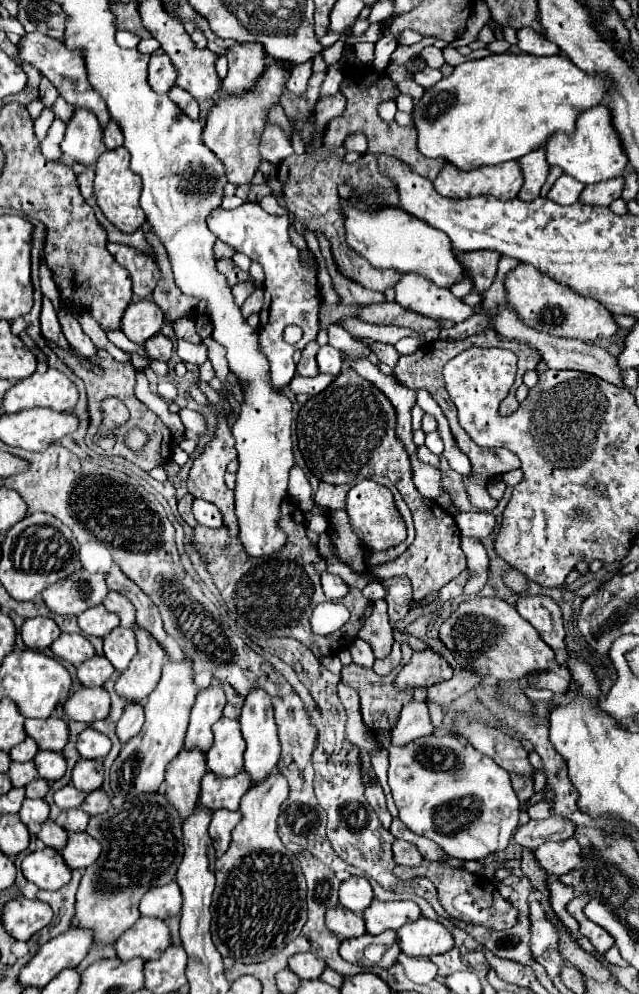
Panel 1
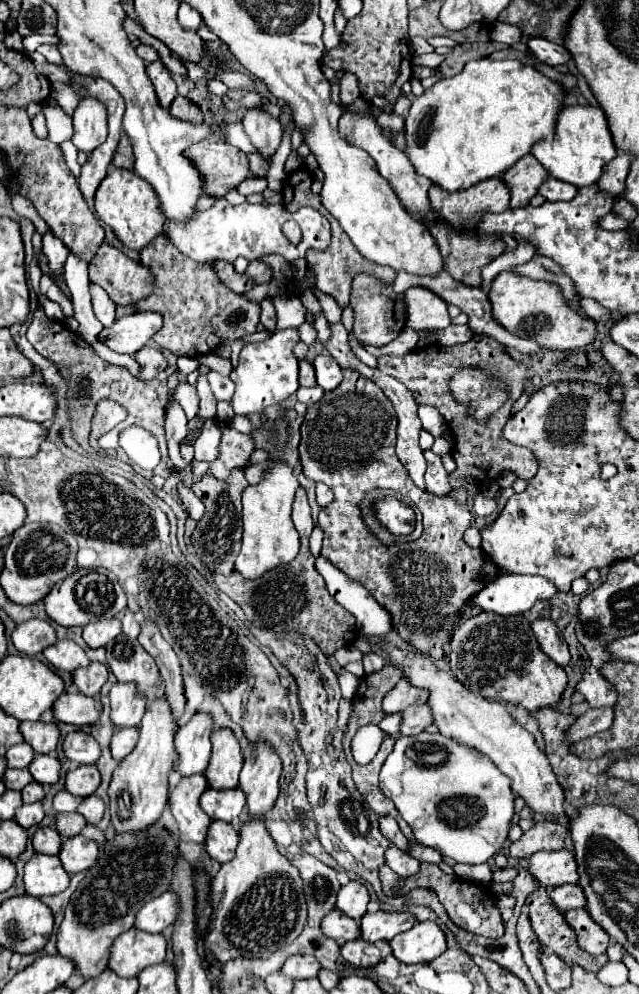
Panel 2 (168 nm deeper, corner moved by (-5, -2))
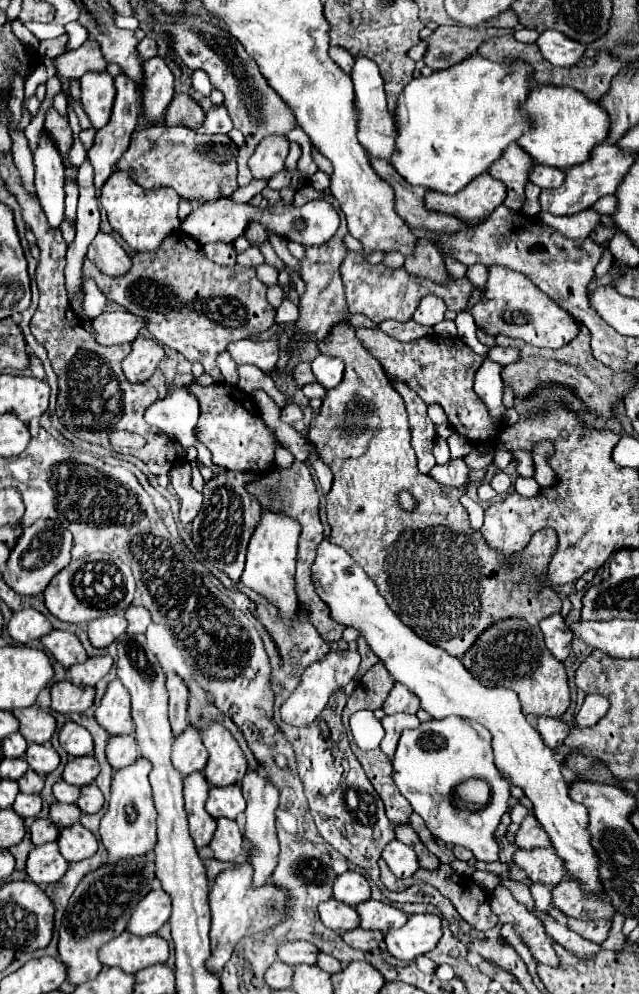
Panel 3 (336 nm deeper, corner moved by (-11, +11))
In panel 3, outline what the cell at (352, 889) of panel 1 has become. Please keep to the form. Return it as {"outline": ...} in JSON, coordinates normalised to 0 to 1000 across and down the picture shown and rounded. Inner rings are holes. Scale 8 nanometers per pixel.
{"outline":[[[538,877],[523,885],[520,901],[532,907],[541,907],[545,911],[557,911],[579,903],[579,891],[573,883],[560,877]]]}

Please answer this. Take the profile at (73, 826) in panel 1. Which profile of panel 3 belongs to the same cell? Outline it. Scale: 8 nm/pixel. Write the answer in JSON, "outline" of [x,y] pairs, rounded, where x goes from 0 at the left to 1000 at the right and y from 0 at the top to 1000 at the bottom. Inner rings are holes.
{"outline":[[[85,807],[78,811],[78,825],[88,829],[91,835],[113,831],[125,825],[125,813],[119,809],[100,809],[100,807]]]}

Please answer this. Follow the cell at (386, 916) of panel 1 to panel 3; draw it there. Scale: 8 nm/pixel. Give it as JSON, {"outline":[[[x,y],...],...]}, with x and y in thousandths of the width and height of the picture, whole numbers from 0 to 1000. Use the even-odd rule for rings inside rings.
{"outline":[[[573,905],[557,911],[563,920],[563,932],[570,936],[610,936],[610,934],[626,934],[635,930],[638,920],[632,920],[623,913],[613,913],[601,907],[592,905]]]}

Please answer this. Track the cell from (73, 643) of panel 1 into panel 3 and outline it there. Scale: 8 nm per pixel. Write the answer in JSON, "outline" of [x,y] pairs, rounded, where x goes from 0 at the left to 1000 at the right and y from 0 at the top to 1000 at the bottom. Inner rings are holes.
{"outline":[[[81,634],[78,638],[66,640],[63,646],[69,652],[85,660],[88,666],[94,666],[100,672],[110,672],[113,668],[135,666],[135,654],[128,652],[119,638],[100,636],[100,634]]]}

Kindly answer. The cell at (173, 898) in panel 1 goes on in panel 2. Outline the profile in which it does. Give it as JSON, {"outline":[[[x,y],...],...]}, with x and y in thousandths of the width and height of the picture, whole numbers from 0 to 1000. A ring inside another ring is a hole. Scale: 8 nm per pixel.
{"outline":[[[260,896],[250,902],[235,904],[213,921],[213,933],[228,939],[250,939],[269,931],[279,923],[279,900]]]}

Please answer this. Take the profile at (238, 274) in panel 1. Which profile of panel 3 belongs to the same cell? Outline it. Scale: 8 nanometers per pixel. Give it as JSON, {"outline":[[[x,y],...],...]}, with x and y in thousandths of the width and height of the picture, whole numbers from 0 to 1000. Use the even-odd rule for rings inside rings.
{"outline":[[[335,243],[335,245],[319,245],[319,256],[332,264],[344,268],[366,268],[369,266],[369,252],[363,245],[351,243]]]}

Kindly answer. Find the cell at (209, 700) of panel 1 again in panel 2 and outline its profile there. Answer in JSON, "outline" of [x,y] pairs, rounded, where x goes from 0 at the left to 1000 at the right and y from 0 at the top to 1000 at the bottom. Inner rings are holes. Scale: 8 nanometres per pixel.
{"outline":[[[304,717],[300,723],[275,735],[275,756],[282,758],[275,776],[282,780],[319,778],[329,766],[329,739],[335,735],[335,727],[329,727],[329,719]]]}

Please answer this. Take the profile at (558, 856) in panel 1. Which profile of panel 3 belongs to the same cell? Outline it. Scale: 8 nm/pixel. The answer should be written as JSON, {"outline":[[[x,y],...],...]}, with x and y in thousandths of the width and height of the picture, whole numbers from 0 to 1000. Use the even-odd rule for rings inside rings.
{"outline":[[[836,853],[836,855],[808,855],[801,861],[804,871],[823,877],[833,887],[870,891],[883,885],[883,871],[876,863],[861,853]]]}

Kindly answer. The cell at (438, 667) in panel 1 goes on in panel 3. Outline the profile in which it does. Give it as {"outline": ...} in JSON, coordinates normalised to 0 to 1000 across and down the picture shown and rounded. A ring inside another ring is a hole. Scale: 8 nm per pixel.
{"outline":[[[617,688],[613,696],[607,698],[598,714],[604,716],[604,720],[610,718],[623,718],[623,716],[635,716],[635,718],[651,718],[657,712],[657,704],[651,700],[645,700],[645,696],[629,690],[629,688]]]}

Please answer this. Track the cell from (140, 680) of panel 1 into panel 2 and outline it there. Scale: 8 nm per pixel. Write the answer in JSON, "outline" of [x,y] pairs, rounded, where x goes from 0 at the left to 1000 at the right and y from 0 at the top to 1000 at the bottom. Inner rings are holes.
{"outline":[[[182,687],[172,693],[172,709],[172,723],[185,733],[210,731],[219,729],[219,723],[228,715],[228,701],[216,697],[210,687]]]}

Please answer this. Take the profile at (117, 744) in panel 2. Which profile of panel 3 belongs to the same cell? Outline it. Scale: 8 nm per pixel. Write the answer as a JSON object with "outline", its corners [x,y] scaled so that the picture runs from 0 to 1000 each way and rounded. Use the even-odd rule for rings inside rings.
{"outline":[[[210,738],[200,740],[175,740],[166,751],[166,763],[178,775],[191,775],[194,771],[207,771],[216,761],[216,751]]]}

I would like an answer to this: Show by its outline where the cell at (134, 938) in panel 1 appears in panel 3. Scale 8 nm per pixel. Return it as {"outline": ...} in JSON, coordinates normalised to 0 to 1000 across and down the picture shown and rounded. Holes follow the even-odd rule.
{"outline":[[[191,938],[185,944],[175,944],[153,958],[163,972],[182,972],[200,980],[213,980],[241,970],[257,970],[263,966],[263,950],[247,940],[216,944],[200,938]]]}

